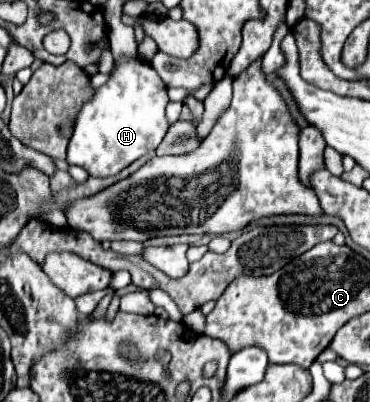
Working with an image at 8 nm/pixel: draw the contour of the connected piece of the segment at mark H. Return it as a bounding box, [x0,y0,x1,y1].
[67,57,169,177]

